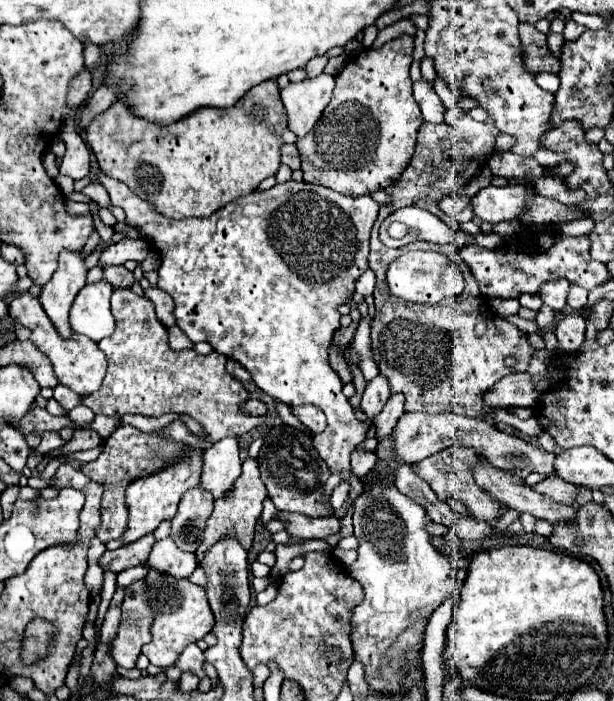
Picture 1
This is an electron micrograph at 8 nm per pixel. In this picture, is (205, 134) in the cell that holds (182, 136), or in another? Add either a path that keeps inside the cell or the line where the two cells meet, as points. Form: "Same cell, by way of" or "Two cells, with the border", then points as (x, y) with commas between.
Same cell, by way of (205, 133)

